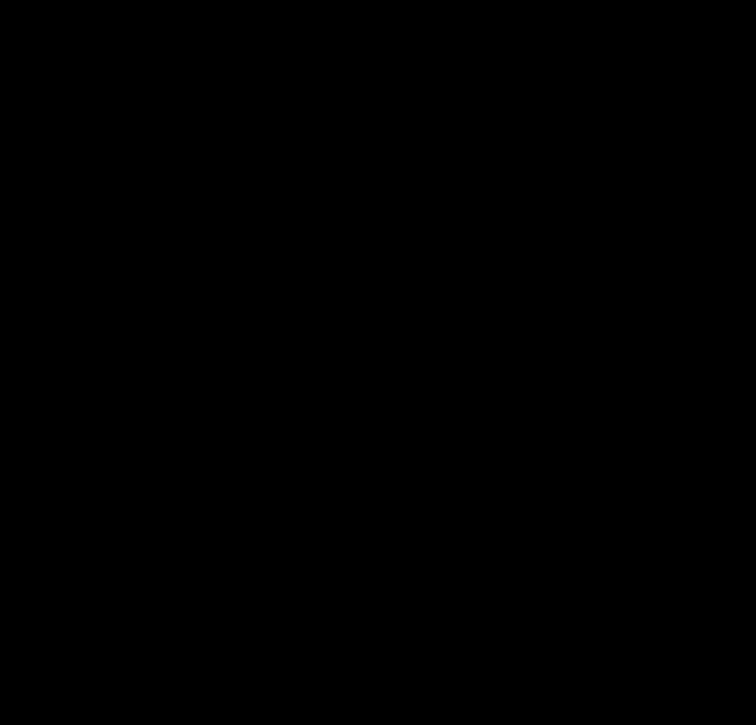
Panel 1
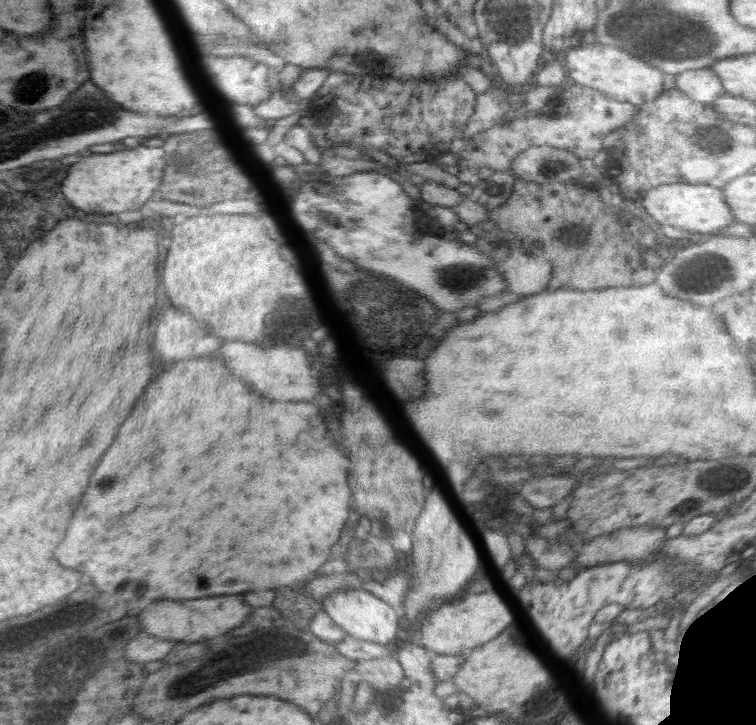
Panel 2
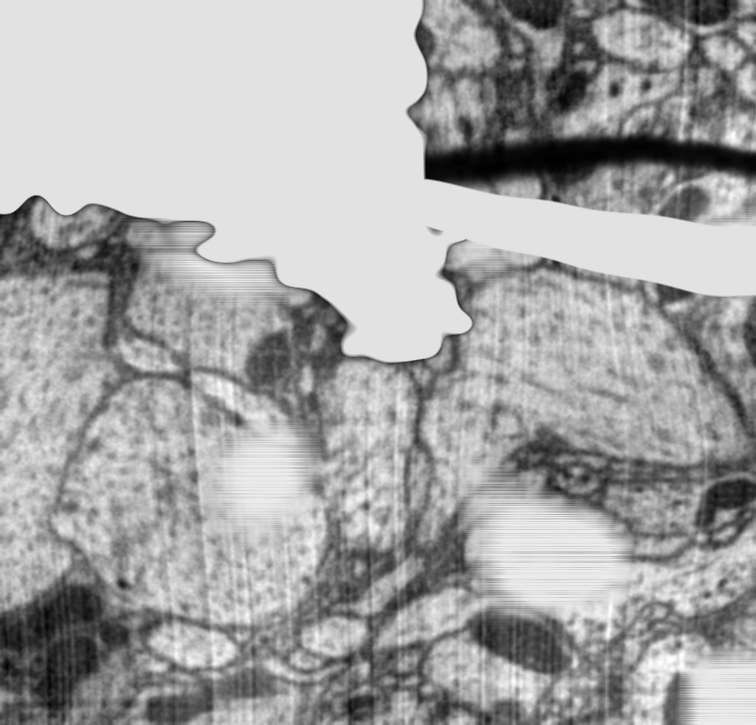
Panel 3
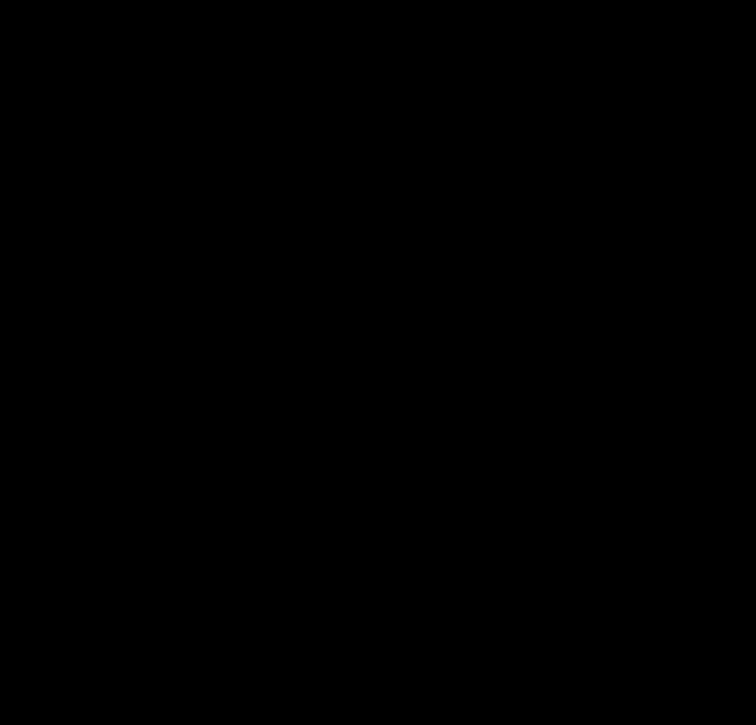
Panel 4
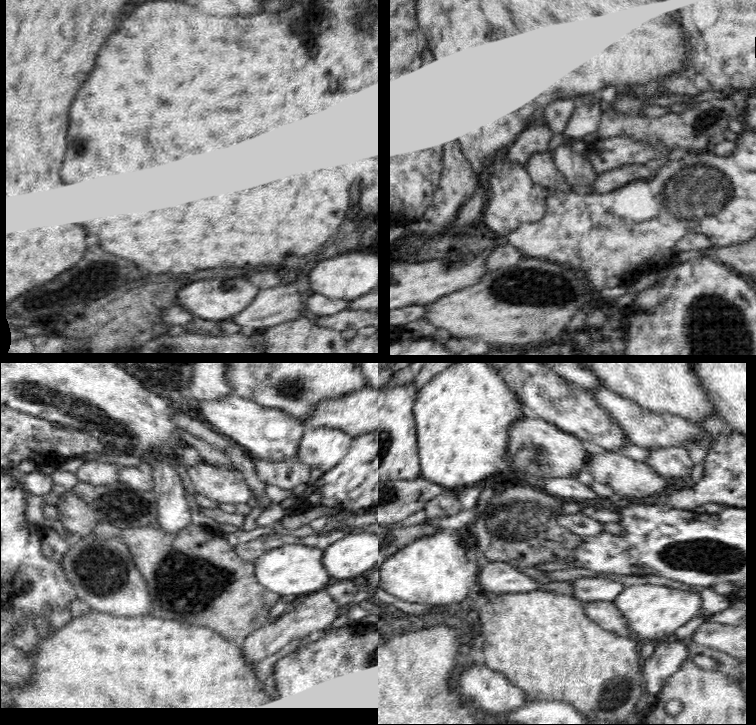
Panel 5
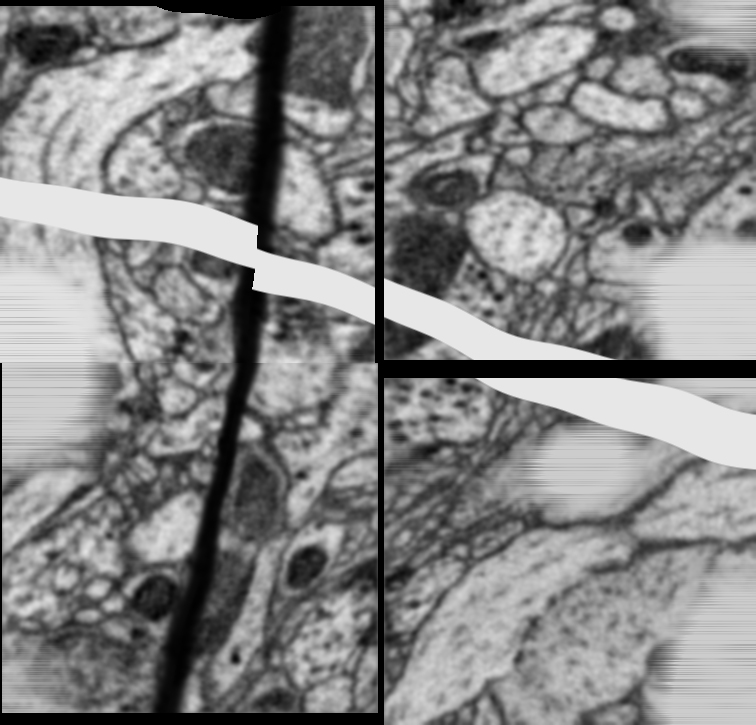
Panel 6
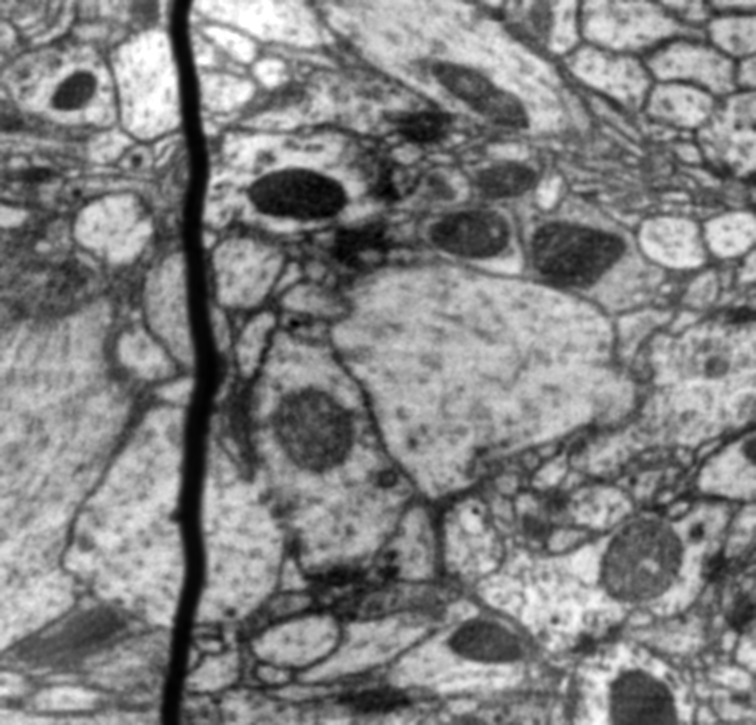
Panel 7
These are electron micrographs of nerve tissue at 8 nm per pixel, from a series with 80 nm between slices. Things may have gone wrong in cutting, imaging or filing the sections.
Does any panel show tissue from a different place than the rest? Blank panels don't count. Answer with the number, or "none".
6

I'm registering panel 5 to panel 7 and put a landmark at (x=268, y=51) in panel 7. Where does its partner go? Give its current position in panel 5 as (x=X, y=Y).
(x=660, y=435)

